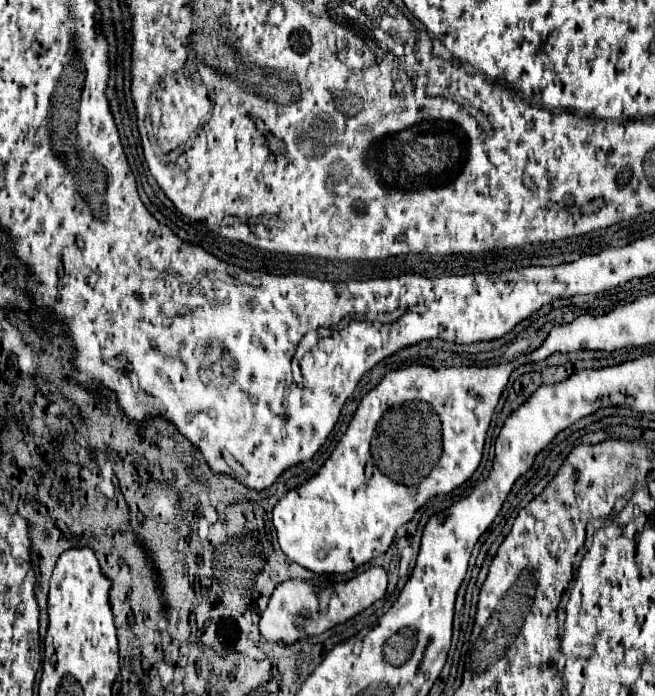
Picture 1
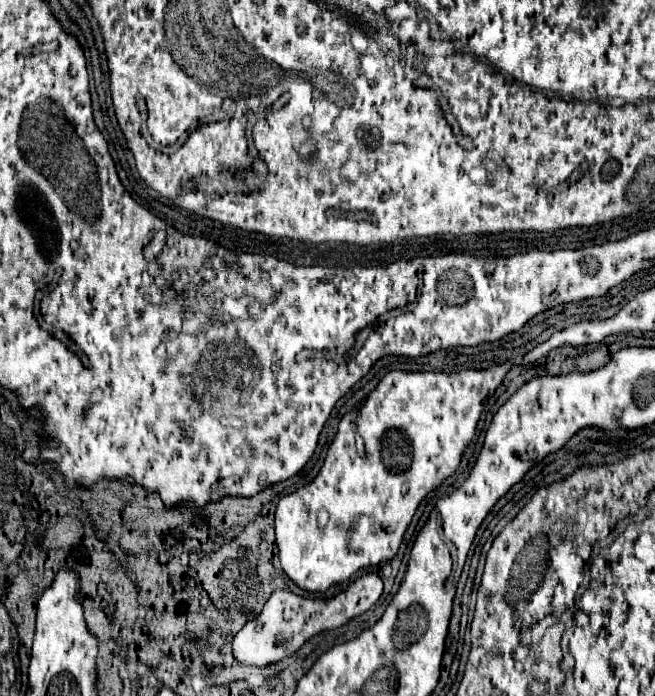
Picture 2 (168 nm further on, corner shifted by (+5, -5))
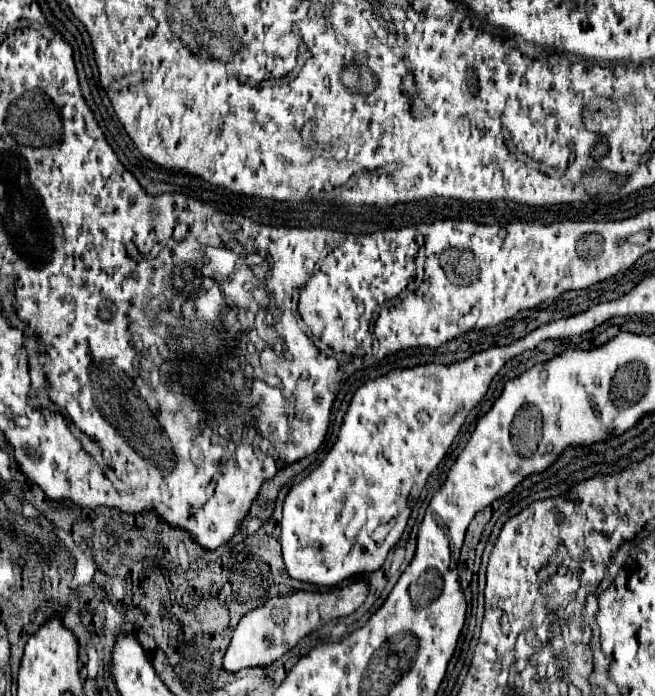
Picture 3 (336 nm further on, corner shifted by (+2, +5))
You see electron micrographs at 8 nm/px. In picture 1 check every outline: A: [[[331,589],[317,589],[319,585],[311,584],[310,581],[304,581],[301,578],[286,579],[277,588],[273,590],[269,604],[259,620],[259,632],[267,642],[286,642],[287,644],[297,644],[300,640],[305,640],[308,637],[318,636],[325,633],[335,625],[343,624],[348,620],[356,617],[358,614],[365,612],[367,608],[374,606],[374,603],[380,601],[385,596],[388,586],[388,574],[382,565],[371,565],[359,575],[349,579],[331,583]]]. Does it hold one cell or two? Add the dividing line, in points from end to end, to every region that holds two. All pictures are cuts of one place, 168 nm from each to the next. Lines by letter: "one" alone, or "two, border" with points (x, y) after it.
A: one

